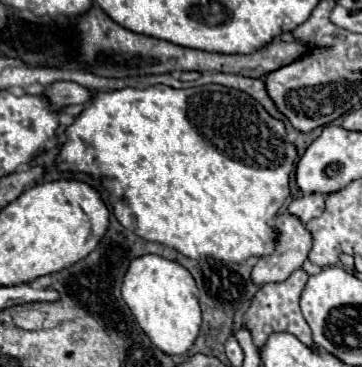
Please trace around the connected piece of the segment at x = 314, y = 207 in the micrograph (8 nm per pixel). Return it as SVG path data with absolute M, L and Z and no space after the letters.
M305 194L289 204L289 212L295 214L297 218L301 218L305 224L311 218L321 216L323 210L325 210L325 196L323 194Z

